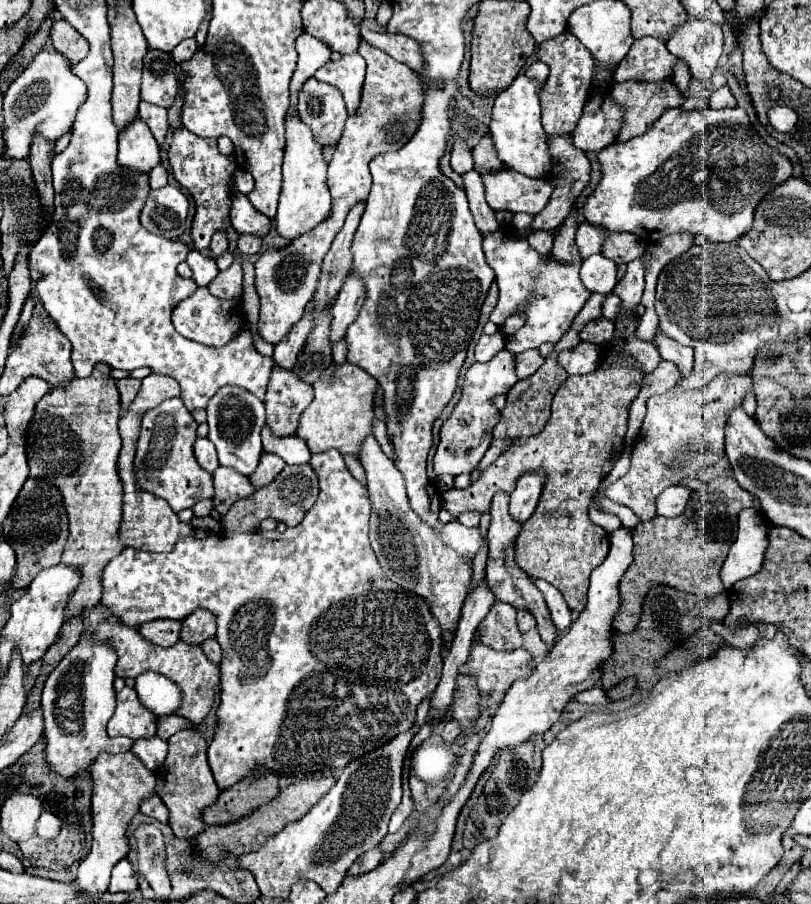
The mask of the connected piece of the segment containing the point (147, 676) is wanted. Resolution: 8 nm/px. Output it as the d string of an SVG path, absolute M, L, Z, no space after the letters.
M153 671L141 673L135 679L135 691L141 703L159 717L173 715L181 705L179 687L173 685L173 681L163 677L161 673L153 673Z

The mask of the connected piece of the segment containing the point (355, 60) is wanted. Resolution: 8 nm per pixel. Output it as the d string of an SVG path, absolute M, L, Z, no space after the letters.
M359 53L343 55L339 61L327 63L321 71L323 71L323 77L319 79L325 79L325 83L335 85L343 93L347 113L353 115L361 101L361 89L365 79L365 59Z

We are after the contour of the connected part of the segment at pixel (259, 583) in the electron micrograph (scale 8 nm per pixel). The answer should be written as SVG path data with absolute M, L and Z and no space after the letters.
M265 425L263 427L263 449L265 453L275 453L287 465L305 465L311 459L311 467L317 473L319 479L319 497L315 505L307 511L305 519L293 527L287 529L285 533L279 531L261 531L261 533L239 533L239 535L209 535L205 539L193 539L185 537L181 539L171 553L149 553L149 551L137 551L127 547L119 557L115 557L103 571L101 575L101 585L103 585L103 599L101 603L109 613L113 613L123 625L127 627L139 627L147 621L155 619L175 619L183 621L189 617L189 613L197 609L207 609L215 615L217 619L217 641L223 649L223 659L221 659L221 703L217 709L217 729L215 737L209 745L209 765L213 771L213 777L219 785L219 789L227 789L235 783L239 783L245 777L257 775L257 767L263 767L275 775L287 777L299 777L299 775L311 775L311 773L323 773L325 769L341 769L345 767L351 759L363 757L365 753L373 751L375 747L385 745L385 741L397 737L397 733L405 733L413 723L415 723L415 711L419 703L435 691L439 677L441 677L441 643L439 643L439 623L431 615L427 603L417 597L415 593L403 591L393 581L389 581L379 563L375 553L371 551L369 545L369 511L371 511L371 501L367 495L367 489L361 487L359 481L353 479L353 475L347 471L347 465L343 457L335 451L329 449L325 453L317 453L311 457L309 447L305 441L299 437L289 437L289 439L277 439L271 435L271 429Z

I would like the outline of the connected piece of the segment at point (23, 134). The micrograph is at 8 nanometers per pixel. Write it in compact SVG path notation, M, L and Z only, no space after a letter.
M41 51L33 63L9 85L5 97L3 97L3 129L5 129L5 159L27 159L29 157L29 145L33 141L33 133L41 131L41 137L47 141L57 141L63 137L71 123L75 121L75 113L79 105L87 97L85 83L71 73L71 63L57 53Z

